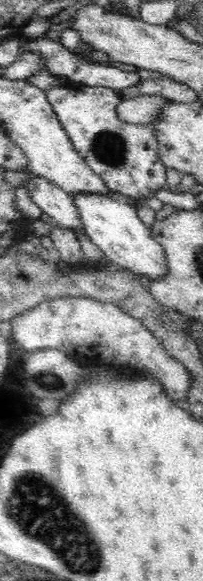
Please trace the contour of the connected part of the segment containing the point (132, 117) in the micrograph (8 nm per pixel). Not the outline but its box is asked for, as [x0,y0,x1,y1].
[116,95,168,123]

